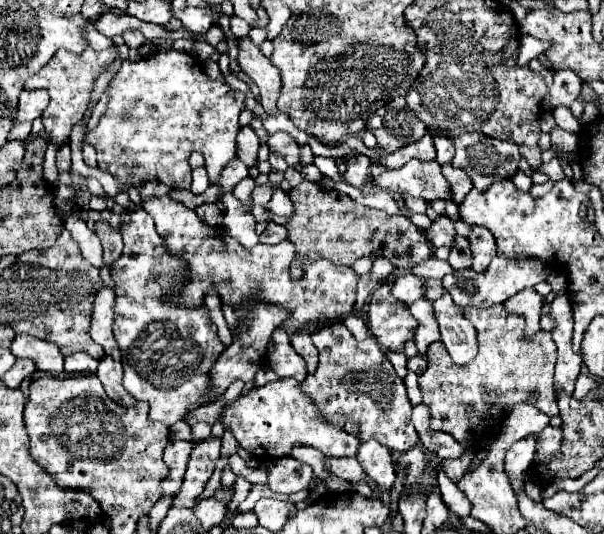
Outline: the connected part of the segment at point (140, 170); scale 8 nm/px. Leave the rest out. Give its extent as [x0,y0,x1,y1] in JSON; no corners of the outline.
[84,50,244,189]

